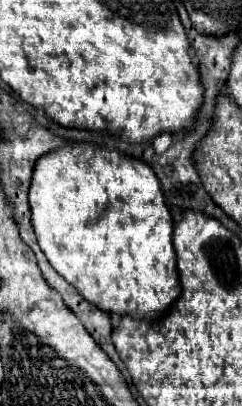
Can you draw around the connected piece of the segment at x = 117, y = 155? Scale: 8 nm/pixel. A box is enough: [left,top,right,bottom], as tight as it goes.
[28,142,180,318]

